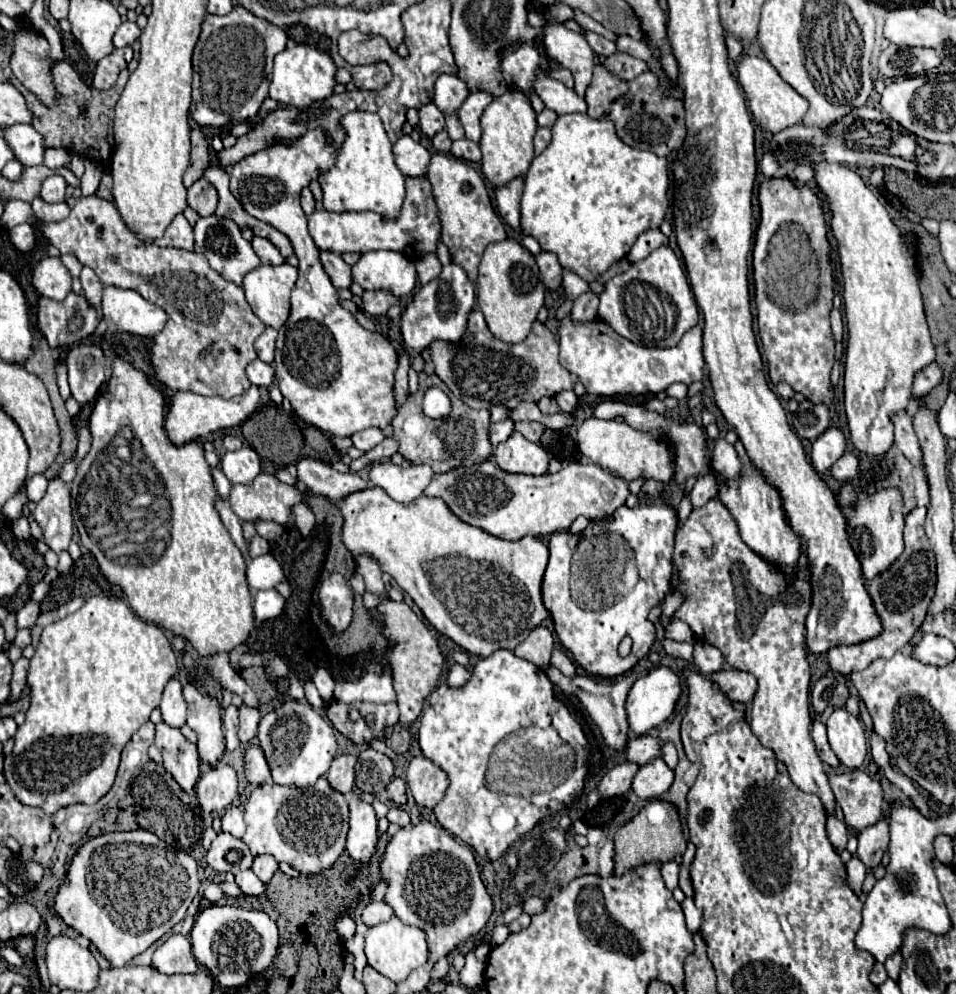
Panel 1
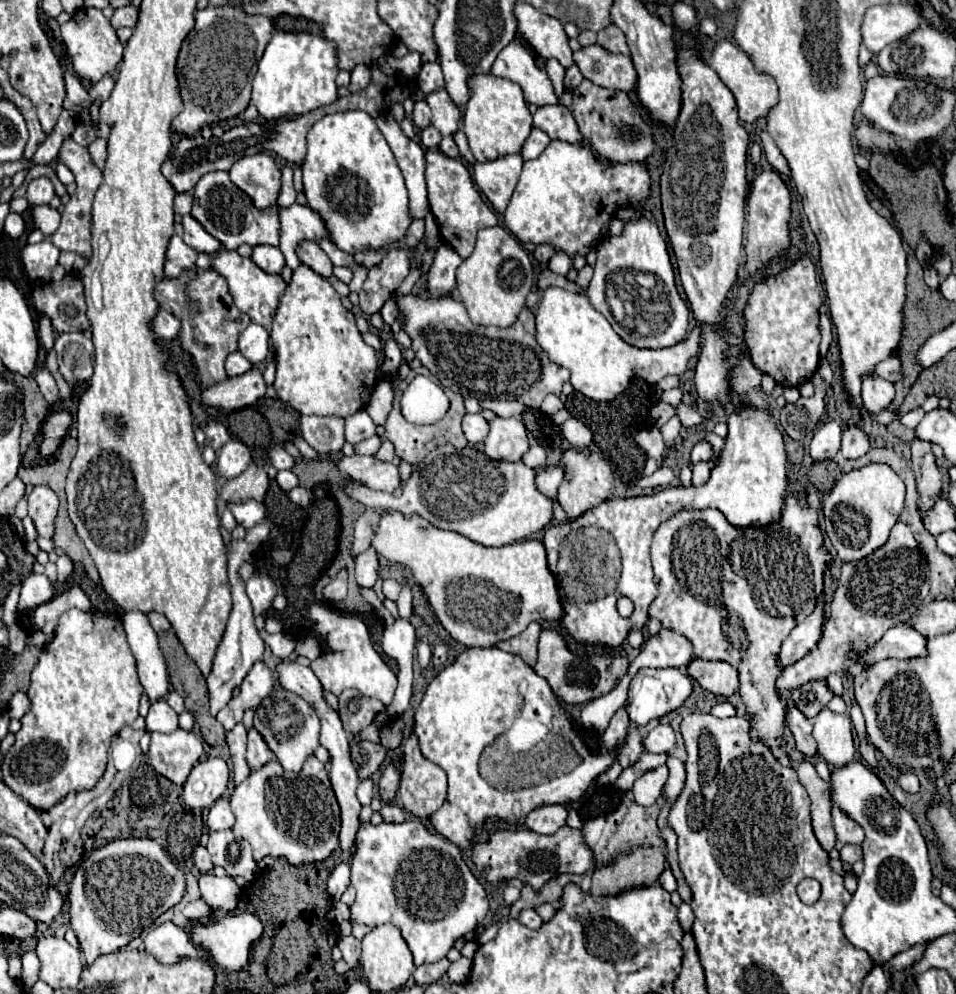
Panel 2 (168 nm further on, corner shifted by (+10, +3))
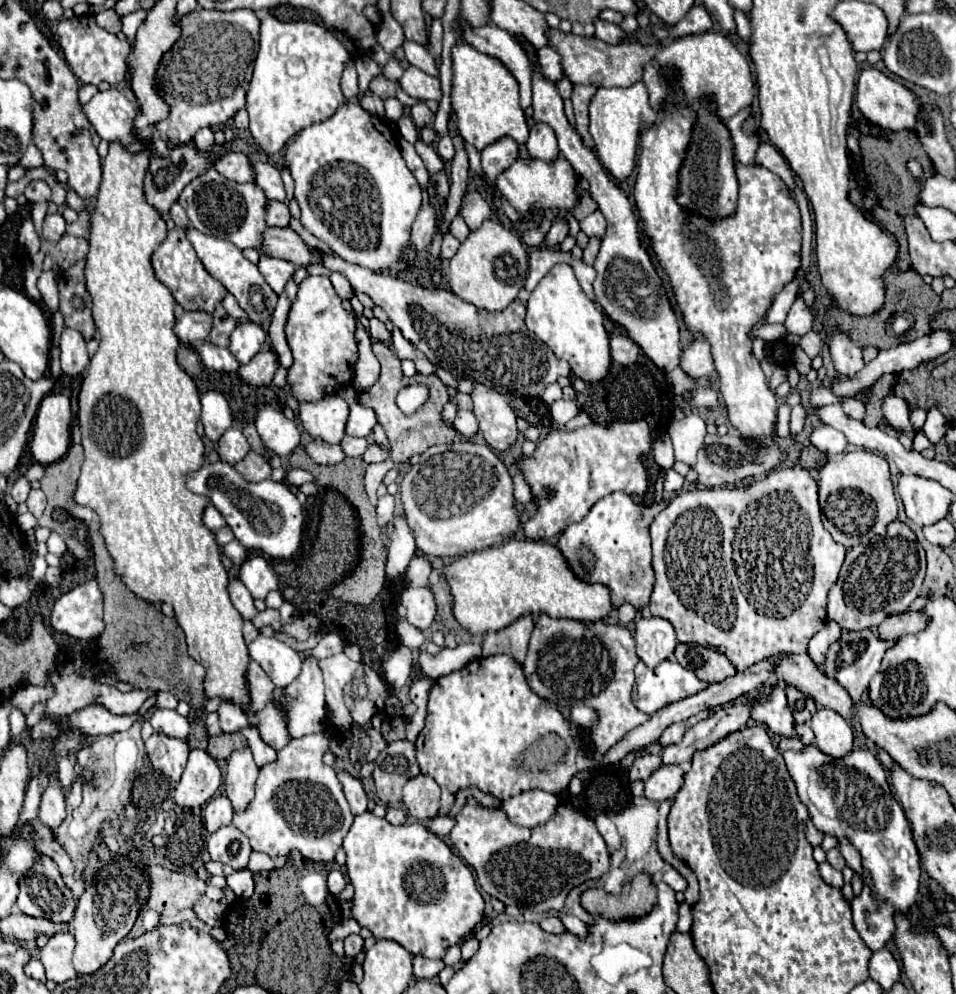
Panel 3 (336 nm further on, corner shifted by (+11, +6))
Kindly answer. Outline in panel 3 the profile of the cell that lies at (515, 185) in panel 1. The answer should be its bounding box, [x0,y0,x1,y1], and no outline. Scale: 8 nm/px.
[482,137,518,181]

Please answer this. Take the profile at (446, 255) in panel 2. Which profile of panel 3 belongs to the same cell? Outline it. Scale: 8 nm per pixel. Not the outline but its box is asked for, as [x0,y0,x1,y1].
[442,233,460,259]

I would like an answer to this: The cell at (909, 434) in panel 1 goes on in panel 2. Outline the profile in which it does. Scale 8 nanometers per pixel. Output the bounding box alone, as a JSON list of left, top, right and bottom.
[863,376,895,414]

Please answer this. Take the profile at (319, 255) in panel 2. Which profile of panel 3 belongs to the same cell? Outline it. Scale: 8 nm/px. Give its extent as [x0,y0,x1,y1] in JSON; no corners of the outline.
[262,227,320,267]

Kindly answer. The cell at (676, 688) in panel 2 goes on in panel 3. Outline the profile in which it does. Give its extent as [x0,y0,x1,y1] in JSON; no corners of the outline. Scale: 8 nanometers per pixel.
[634,659,708,715]

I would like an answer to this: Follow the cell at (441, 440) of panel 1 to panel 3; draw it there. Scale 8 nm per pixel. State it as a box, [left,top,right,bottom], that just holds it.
[358,341,456,463]

